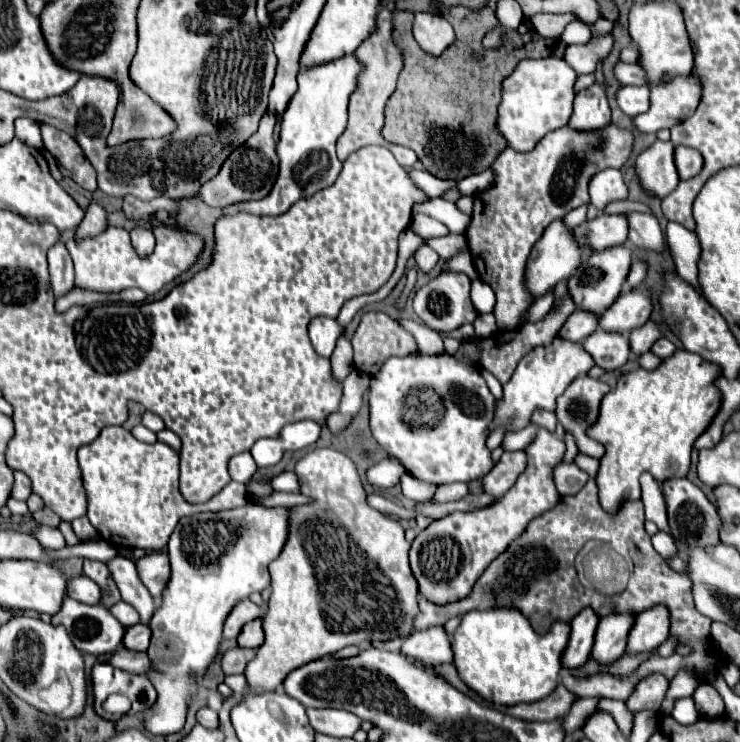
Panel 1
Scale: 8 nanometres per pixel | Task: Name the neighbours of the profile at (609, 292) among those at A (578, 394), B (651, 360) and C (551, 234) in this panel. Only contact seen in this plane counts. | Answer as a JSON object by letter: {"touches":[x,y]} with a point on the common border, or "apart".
{"A":"apart","B":"apart","C":{"touches":[575,270]}}

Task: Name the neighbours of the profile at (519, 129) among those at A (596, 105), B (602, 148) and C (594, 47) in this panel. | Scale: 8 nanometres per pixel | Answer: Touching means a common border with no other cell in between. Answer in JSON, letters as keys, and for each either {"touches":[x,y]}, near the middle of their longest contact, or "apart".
{"A":{"touches":[571,110]},"B":{"touches":[536,143]},"C":{"touches":[570,65]}}

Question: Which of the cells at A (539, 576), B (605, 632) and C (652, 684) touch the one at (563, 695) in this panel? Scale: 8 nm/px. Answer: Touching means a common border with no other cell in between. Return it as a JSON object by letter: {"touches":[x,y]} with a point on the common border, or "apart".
{"A":{"touches":[569,689]},"B":"apart","C":"apart"}

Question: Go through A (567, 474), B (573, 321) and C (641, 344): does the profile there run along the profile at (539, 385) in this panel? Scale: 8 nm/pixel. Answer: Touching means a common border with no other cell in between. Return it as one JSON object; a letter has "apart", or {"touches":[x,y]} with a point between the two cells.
{"A":"apart","B":{"touches":[568,339]},"C":"apart"}

